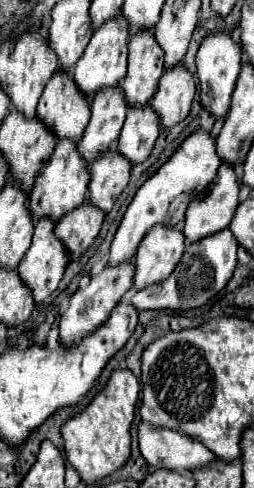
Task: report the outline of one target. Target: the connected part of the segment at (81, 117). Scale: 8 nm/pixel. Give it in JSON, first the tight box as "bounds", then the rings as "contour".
{"bounds":[37,70,89,140],"contour":[[[55,70],[39,98],[37,118],[43,120],[57,138],[79,140],[85,132],[89,116],[89,100],[83,92],[79,92],[79,88],[75,88],[71,72]]]}

